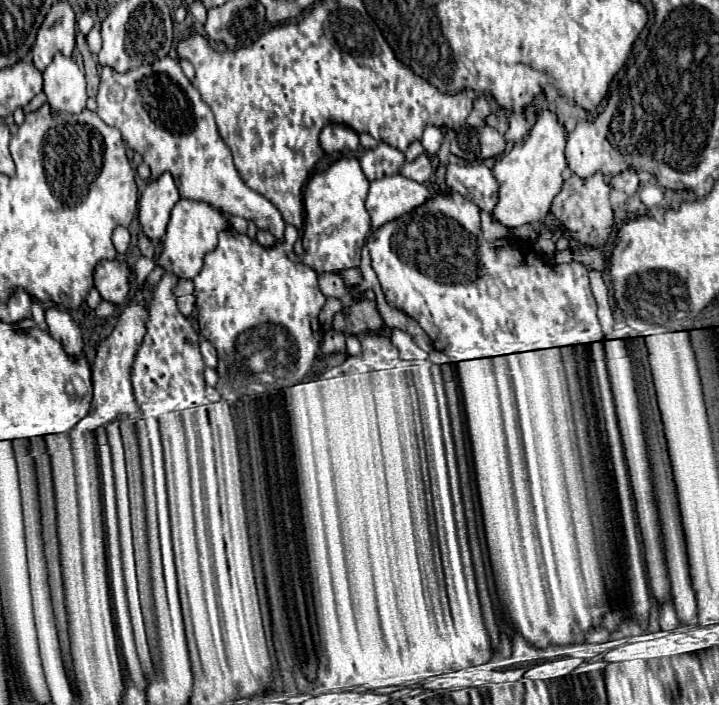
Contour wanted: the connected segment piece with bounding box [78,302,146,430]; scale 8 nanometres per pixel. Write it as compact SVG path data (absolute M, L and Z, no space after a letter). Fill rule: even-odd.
M130 302L130 306L122 310L114 332L106 340L100 342L96 360L92 364L92 382L94 382L92 408L90 408L88 416L82 422L78 422L78 428L96 430L96 428L106 426L108 422L122 418L122 416L126 416L126 418L140 416L140 408L134 400L134 392L132 392L132 384L130 384L130 366L136 356L138 344L144 338L144 330L146 330L144 324L146 324L146 306L138 306L138 304Z

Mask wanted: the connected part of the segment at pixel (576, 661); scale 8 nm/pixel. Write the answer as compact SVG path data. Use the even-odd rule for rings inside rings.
M567 657L567 661L559 660L564 660L564 658L540 664L540 672L542 672L544 676L542 676L542 678L536 678L536 680L547 681L550 679L563 678L564 676L571 674L573 670L584 662L583 659L572 657ZM544 668L546 668L546 670L544 670ZM544 678L546 678L546 680L544 680Z

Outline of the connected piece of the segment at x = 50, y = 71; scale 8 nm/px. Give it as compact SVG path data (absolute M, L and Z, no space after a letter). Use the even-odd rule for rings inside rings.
M56 54L54 60L44 70L44 92L52 112L70 112L78 114L86 108L86 80L78 64L64 56Z

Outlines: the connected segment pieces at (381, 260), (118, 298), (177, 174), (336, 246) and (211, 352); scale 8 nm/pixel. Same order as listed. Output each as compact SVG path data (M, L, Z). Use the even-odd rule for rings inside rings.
M438 190L410 214L376 230L368 248L386 302L412 316L430 336L432 346L448 356L450 364L514 352L586 346L602 340L588 270L578 262L550 264L532 248L522 248L512 240L490 242L480 228L480 208L454 190Z
M108 260L108 262L100 262L94 272L92 272L92 280L96 290L100 292L102 300L114 302L114 304L122 304L128 290L130 290L130 268L128 274L124 272L124 266L118 260Z
M164 56L154 66L138 66L122 74L104 66L96 102L98 116L106 124L116 126L124 142L144 156L152 170L152 180L170 172L182 198L208 202L230 216L254 220L258 228L270 230L276 238L284 236L280 212L240 178L232 154L218 134L212 110L200 100L200 92L184 76L178 60Z
M340 158L328 170L310 178L304 190L306 224L302 232L302 262L306 266L314 268L318 274L338 274L346 282L342 272L360 264L360 250L370 230L370 216L364 208L366 194L368 180L356 158Z
M200 338L200 352L202 352L202 358L204 358L206 366L216 368L216 348L206 338Z

